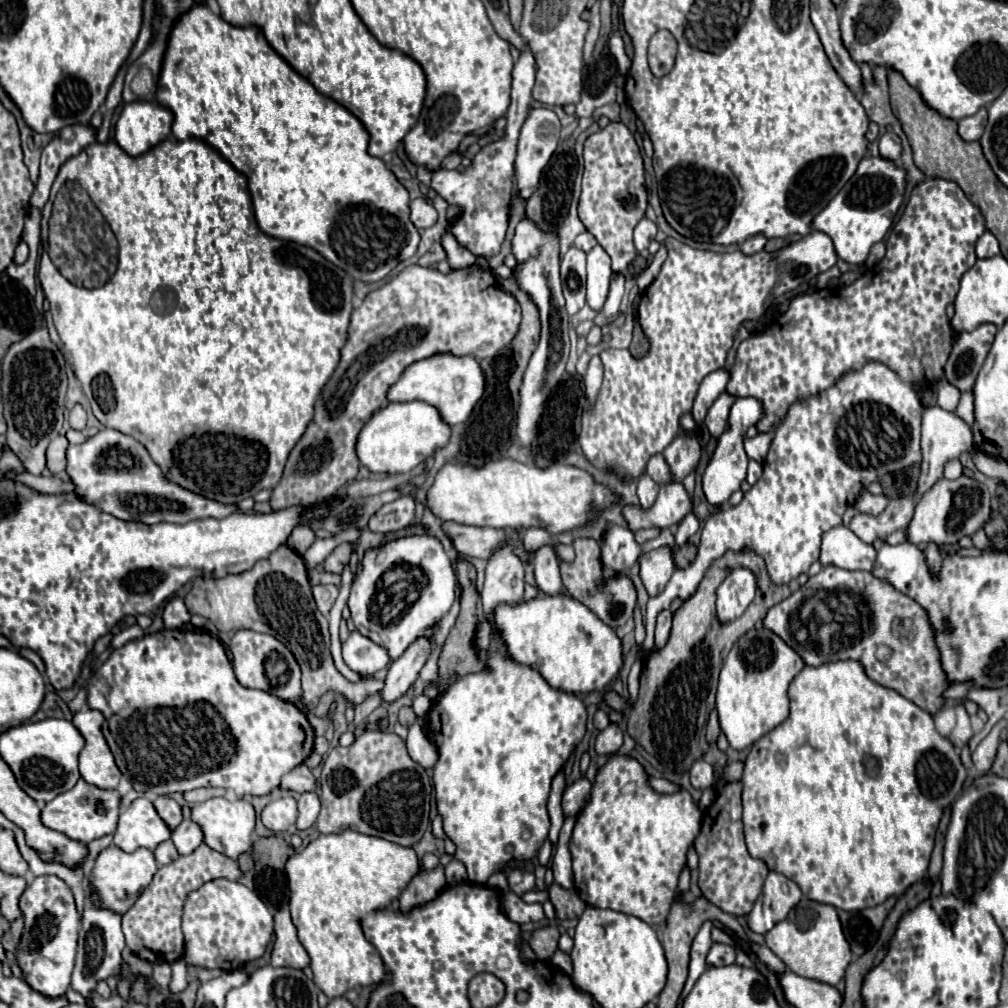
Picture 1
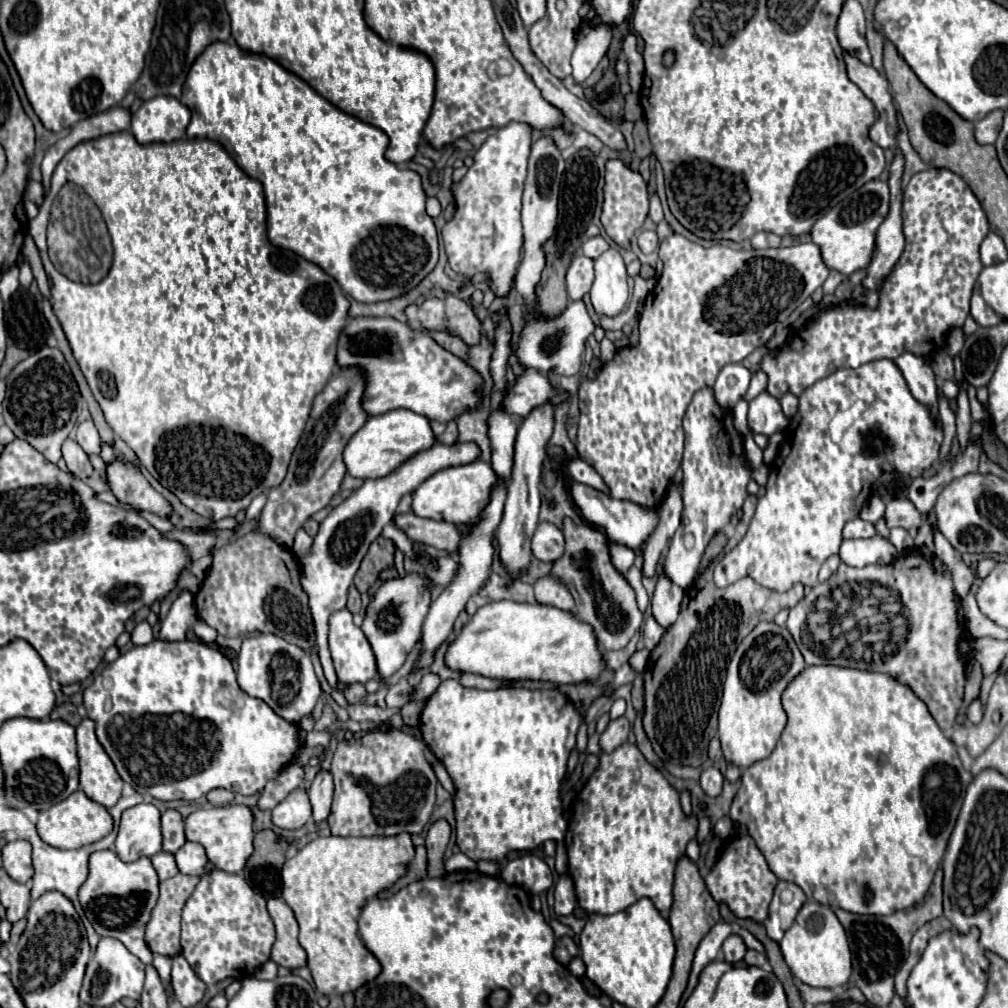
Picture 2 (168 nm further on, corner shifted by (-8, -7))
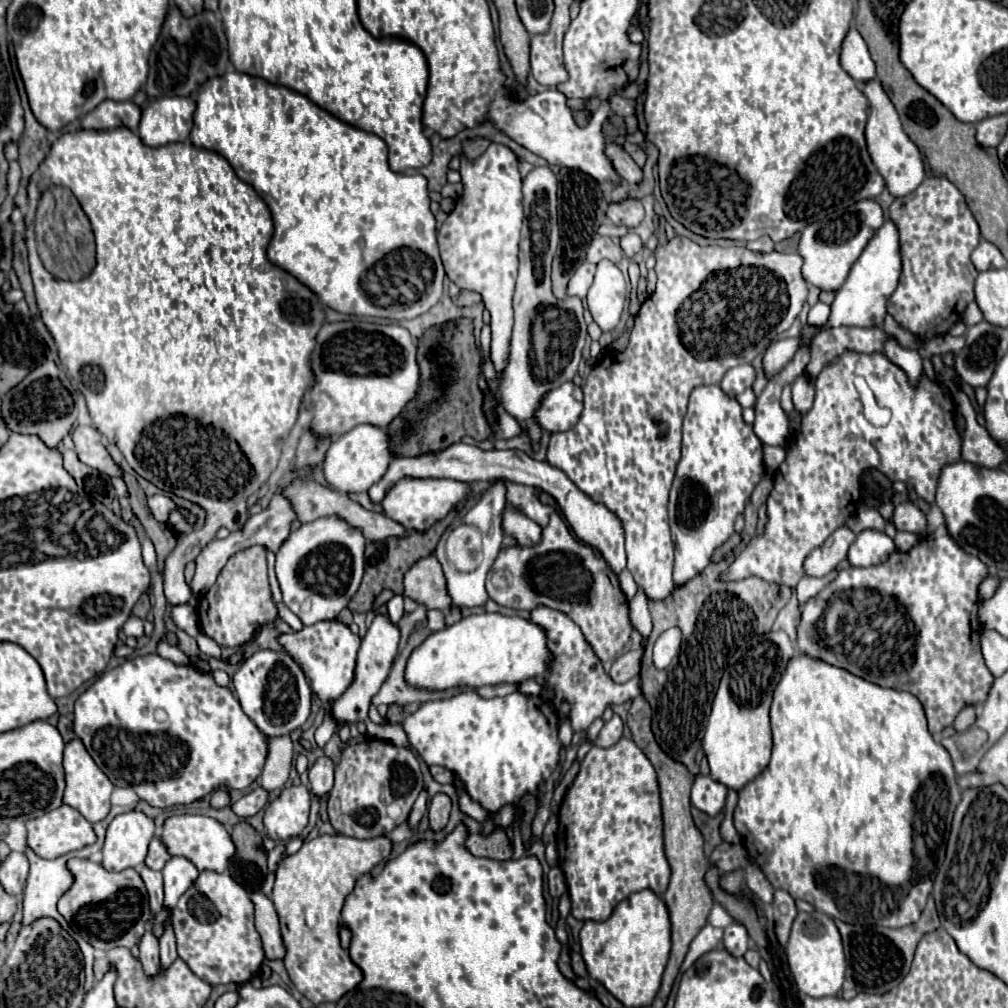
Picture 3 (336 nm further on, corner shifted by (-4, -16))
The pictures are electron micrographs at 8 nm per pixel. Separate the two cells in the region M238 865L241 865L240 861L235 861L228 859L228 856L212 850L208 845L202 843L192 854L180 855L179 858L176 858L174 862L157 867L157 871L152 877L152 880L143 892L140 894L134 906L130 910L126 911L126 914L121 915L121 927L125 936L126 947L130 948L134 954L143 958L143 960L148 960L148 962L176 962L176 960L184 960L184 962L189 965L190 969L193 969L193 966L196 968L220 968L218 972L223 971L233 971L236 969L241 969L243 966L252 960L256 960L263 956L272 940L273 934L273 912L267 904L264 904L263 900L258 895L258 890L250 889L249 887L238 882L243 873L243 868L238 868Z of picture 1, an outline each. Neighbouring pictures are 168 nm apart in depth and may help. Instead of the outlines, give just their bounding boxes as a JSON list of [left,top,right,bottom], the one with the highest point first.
[[121,843,243,963],[181,878,273,972]]

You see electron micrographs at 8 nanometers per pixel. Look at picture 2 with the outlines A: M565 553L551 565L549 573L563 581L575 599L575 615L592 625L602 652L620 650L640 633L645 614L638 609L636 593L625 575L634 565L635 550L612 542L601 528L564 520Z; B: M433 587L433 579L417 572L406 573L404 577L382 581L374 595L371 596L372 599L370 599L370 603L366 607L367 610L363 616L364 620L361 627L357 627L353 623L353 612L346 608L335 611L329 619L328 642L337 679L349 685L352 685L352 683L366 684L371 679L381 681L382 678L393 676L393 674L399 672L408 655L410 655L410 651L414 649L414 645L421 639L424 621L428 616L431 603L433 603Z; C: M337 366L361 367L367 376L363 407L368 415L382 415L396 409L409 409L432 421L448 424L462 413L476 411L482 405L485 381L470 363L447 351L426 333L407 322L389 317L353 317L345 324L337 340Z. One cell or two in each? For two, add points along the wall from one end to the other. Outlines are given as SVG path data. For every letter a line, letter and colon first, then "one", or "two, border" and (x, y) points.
A: two, border (609, 540), (608, 554), (610, 562), (624, 576)
B: two, border (361, 627), (375, 656), (377, 673), (381, 678)
C: one

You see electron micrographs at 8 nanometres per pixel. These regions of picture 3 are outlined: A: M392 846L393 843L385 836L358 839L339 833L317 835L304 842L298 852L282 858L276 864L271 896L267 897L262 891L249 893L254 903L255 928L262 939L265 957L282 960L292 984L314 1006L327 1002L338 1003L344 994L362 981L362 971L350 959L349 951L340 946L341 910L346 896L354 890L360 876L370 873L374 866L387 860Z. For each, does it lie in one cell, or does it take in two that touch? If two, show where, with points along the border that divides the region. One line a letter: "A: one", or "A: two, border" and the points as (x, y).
A: two, border (270, 896), (278, 916), (279, 930), (285, 950), (282, 959)

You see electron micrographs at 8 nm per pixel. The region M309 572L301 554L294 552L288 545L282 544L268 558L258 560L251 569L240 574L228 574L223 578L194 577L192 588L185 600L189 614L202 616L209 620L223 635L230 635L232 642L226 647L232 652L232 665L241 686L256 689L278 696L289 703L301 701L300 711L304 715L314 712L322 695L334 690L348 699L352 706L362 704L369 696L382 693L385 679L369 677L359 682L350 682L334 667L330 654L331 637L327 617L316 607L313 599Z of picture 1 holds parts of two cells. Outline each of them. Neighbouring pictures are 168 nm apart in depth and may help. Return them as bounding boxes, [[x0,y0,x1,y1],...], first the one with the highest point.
[[183,544,385,715],[226,629,303,703]]

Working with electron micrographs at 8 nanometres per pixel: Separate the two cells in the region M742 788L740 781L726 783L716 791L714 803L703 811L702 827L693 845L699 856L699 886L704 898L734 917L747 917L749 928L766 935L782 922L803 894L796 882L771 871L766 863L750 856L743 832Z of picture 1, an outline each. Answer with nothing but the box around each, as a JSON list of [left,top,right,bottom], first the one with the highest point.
[[693,781,771,917],[747,871,803,935]]

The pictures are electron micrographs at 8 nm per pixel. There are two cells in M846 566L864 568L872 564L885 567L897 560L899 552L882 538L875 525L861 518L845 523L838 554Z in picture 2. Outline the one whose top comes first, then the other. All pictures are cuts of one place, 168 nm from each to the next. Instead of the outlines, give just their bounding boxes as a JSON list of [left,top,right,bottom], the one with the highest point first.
[[843,518,878,539],[837,534,899,568]]

